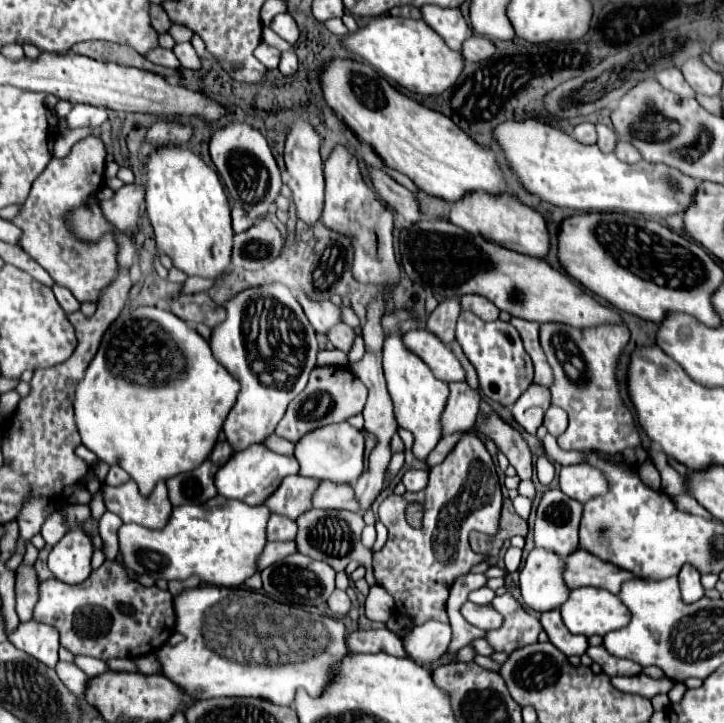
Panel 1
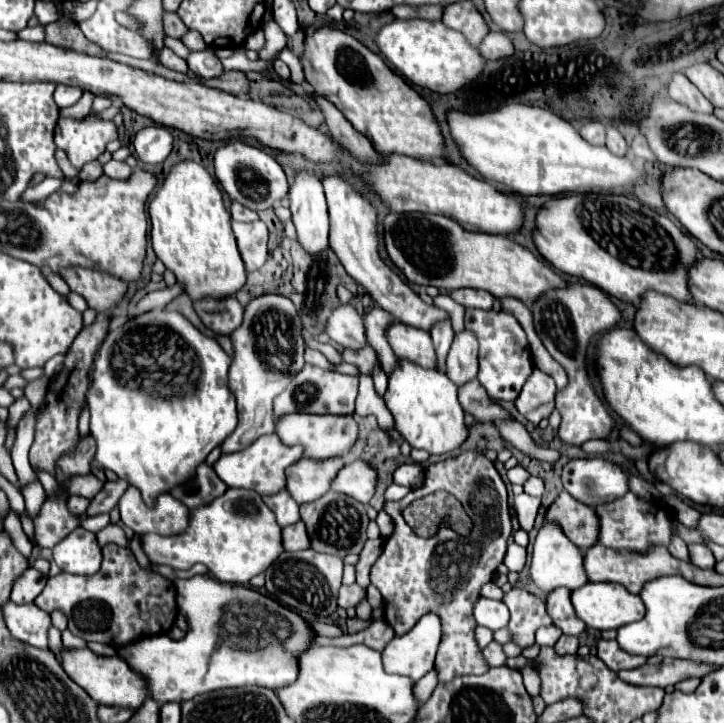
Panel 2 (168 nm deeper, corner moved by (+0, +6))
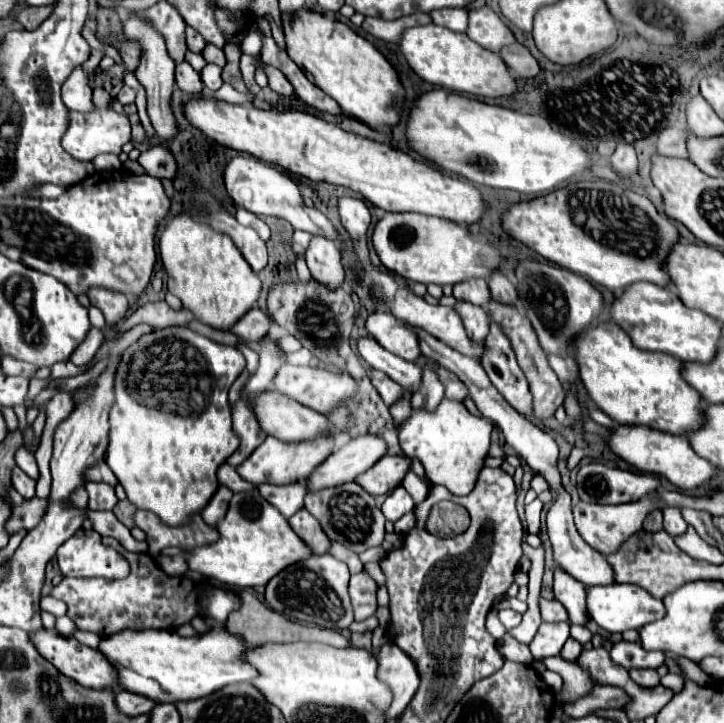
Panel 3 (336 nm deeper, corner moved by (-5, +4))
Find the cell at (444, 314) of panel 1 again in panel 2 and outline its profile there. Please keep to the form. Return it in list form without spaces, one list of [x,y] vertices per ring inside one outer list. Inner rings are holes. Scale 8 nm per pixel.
[[[442,319],[438,323],[432,325],[430,329],[430,335],[432,335],[432,341],[436,345],[436,353],[440,353],[440,371],[444,369],[444,361],[446,361],[446,353],[452,345],[452,339],[454,339],[454,331],[452,331],[452,321],[450,319]]]

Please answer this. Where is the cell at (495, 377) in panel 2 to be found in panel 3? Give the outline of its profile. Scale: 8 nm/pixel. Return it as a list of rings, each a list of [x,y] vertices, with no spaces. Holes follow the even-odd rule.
[[[491,323],[491,333],[487,335],[485,343],[487,351],[481,359],[481,365],[485,367],[491,383],[515,411],[529,417],[533,413],[533,407],[527,379],[521,367],[517,365],[517,359],[509,347],[509,341],[505,339],[505,333],[497,327],[497,323]]]

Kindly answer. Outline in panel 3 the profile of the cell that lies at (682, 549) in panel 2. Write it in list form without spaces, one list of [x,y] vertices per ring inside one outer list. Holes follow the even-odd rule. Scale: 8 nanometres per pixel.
[[[665,507],[663,509],[663,527],[665,527],[665,531],[669,531],[671,537],[685,533],[687,523],[685,523],[685,519],[677,507]]]

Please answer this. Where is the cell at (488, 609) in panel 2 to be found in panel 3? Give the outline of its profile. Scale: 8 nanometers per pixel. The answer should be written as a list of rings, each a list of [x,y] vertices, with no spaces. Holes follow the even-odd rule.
[[[501,609],[501,611],[499,611],[499,619],[501,619],[501,623],[503,623],[507,629],[517,627],[517,625],[521,623],[521,615],[519,615],[517,611],[511,611],[511,609]]]

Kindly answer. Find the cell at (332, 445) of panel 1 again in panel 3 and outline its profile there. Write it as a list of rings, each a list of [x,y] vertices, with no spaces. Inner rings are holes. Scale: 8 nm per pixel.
[[[263,391],[259,395],[253,395],[251,401],[251,407],[253,407],[253,413],[261,425],[261,429],[267,433],[267,435],[273,435],[281,441],[305,441],[305,439],[313,439],[317,437],[319,433],[323,431],[329,431],[331,429],[331,423],[327,421],[325,415],[301,405],[301,403],[295,403],[293,399],[287,399],[285,395],[279,395],[277,391]]]

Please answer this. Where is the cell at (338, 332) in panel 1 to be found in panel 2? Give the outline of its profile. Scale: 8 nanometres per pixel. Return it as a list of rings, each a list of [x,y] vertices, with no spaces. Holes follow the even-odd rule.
[[[366,343],[364,347],[360,347],[356,351],[354,349],[344,349],[342,357],[344,357],[346,363],[358,365],[360,367],[360,373],[368,373],[370,375],[372,367],[374,367],[374,361],[376,361],[376,351]]]

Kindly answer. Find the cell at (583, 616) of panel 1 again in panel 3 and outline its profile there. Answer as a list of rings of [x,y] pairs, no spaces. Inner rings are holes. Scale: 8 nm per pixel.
[[[629,583],[589,587],[587,589],[587,611],[589,611],[591,619],[609,633],[623,633],[629,629],[641,629],[643,625],[665,617],[663,601],[649,595],[649,591],[641,589],[639,585],[629,585]]]

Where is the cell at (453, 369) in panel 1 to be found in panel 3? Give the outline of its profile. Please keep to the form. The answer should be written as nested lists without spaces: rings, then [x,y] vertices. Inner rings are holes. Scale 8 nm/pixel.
[[[375,311],[365,321],[365,331],[371,339],[375,339],[381,347],[389,353],[405,359],[405,361],[419,361],[419,343],[417,335],[409,331],[397,317],[385,311]]]

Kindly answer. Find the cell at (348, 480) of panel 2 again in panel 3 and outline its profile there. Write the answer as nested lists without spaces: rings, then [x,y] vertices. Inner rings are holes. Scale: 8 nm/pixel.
[[[385,455],[369,471],[357,477],[357,483],[365,487],[371,495],[385,495],[399,487],[405,475],[411,471],[411,459],[405,455]]]

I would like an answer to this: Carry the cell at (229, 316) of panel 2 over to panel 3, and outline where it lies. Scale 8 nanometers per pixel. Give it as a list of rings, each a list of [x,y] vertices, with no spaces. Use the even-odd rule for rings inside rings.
[[[253,307],[247,315],[243,315],[241,321],[235,323],[231,331],[247,341],[261,341],[269,335],[269,327],[271,327],[271,317],[259,307]]]

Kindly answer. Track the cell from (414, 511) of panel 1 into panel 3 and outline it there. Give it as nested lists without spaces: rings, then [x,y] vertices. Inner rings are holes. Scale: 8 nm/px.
[[[451,501],[437,503],[429,515],[429,531],[437,535],[459,535],[469,527],[469,513]]]

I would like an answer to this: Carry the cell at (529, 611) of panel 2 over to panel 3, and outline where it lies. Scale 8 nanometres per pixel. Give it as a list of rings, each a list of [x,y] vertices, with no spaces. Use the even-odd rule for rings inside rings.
[[[539,599],[539,607],[541,607],[541,619],[543,621],[549,621],[549,623],[557,623],[557,621],[567,621],[569,615],[567,615],[567,609],[557,601],[547,601],[547,599]]]

